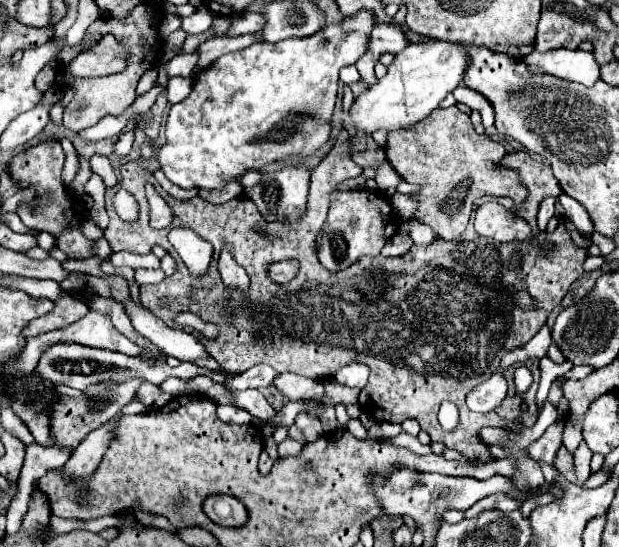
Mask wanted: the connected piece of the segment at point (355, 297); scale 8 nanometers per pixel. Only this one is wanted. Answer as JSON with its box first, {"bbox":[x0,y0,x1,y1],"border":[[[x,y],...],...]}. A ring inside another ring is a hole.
{"bbox":[104,142,584,462],"border":[[[346,142],[334,144],[332,152],[312,170],[308,206],[302,218],[298,218],[298,222],[274,224],[268,224],[254,202],[246,196],[224,204],[210,204],[200,196],[176,200],[148,170],[136,162],[126,162],[122,166],[122,182],[118,188],[128,190],[136,198],[140,216],[136,222],[120,220],[112,204],[114,188],[108,188],[106,212],[110,216],[110,224],[104,230],[104,238],[110,242],[112,250],[135,254],[150,253],[152,244],[164,246],[164,250],[176,260],[176,272],[160,284],[140,286],[140,302],[168,326],[174,324],[172,318],[182,310],[190,310],[206,322],[216,324],[218,320],[220,336],[216,340],[206,340],[204,346],[222,370],[242,374],[250,366],[268,364],[278,372],[326,380],[326,372],[338,372],[350,362],[366,364],[370,368],[370,380],[360,394],[360,406],[372,420],[400,424],[406,418],[414,418],[418,420],[420,430],[430,434],[432,442],[442,442],[464,454],[468,460],[476,458],[490,462],[492,458],[484,442],[478,438],[480,428],[516,428],[520,424],[534,426],[536,422],[534,396],[540,378],[538,358],[522,362],[532,366],[534,376],[532,386],[524,394],[518,394],[514,386],[514,370],[522,364],[516,364],[506,372],[508,396],[492,412],[476,414],[468,410],[466,394],[496,370],[496,364],[500,364],[500,358],[506,352],[526,344],[544,326],[552,308],[560,304],[572,282],[584,274],[584,254],[570,254],[570,260],[562,256],[564,260],[550,262],[536,254],[536,248],[526,244],[492,246],[492,240],[478,236],[470,224],[468,230],[452,242],[436,238],[426,246],[414,244],[410,248],[410,262],[406,262],[404,256],[384,258],[378,254],[374,258],[360,258],[354,266],[348,266],[338,274],[330,274],[318,262],[316,237],[326,220],[330,194],[342,180],[362,174],[362,168],[346,156],[346,150]],[[146,182],[150,182],[164,200],[168,200],[168,206],[174,212],[174,220],[166,229],[152,230],[149,225],[149,204],[144,198]],[[176,226],[192,228],[214,249],[208,272],[192,284],[192,298],[188,298],[188,268],[167,239],[167,234]],[[254,226],[262,226],[270,234],[278,234],[280,240],[262,240],[262,236],[254,232]],[[224,242],[230,242],[236,262],[250,276],[250,290],[240,294],[242,304],[238,306],[232,302],[234,292],[226,290],[224,282],[218,278],[217,261]],[[514,254],[522,258],[518,272],[512,264]],[[288,258],[296,258],[300,262],[298,276],[288,284],[272,282],[268,276],[270,264]],[[520,290],[526,290],[532,296],[536,310],[522,310],[516,306],[514,296]],[[164,298],[170,300],[166,306],[162,306]],[[226,306],[236,312],[230,320],[222,316]],[[444,400],[452,400],[460,410],[460,422],[452,432],[444,432],[438,424],[438,408]],[[522,402],[528,406],[526,412],[520,410]]]}

